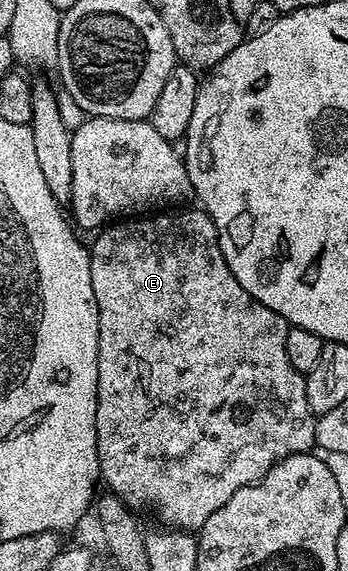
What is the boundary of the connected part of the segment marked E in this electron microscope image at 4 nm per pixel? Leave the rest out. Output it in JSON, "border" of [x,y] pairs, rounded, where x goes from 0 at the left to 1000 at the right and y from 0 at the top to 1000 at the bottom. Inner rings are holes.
{"border":[[[555,361],[526,363],[520,368],[466,368],[451,375],[408,375],[394,382],[351,382],[336,389],[319,391],[313,396],[296,398],[279,408],[282,413],[270,420],[270,429],[256,429],[259,445],[259,478],[264,480],[264,508],[276,515],[276,536],[282,538],[282,702],[276,704],[276,774],[282,776],[282,823],[287,841],[296,849],[307,848],[313,860],[325,867],[342,869],[362,884],[379,893],[397,890],[434,890],[448,902],[457,904],[468,919],[509,925],[514,928],[575,928],[586,921],[586,914],[598,914],[598,907],[609,907],[609,900],[621,900],[621,893],[632,893],[632,886],[644,886],[644,879],[655,879],[655,872],[667,872],[667,865],[678,865],[678,858],[690,858],[716,848],[733,848],[739,841],[759,830],[770,830],[770,823],[782,823],[782,816],[802,813],[816,802],[828,802],[839,795],[862,795],[865,792],[891,792],[902,785],[902,746],[908,730],[885,711],[885,683],[879,681],[879,660],[871,653],[851,648],[851,641],[839,641],[839,634],[828,634],[828,578],[836,569],[825,567],[816,557],[805,557],[805,550],[793,550],[793,543],[770,543],[770,536],[759,536],[747,529],[736,529],[736,522],[724,522],[724,515],[713,515],[713,508],[701,508],[701,501],[690,501],[690,494],[678,494],[678,485],[667,482],[667,473],[655,473],[655,459],[644,459],[644,445],[626,429],[626,405],[609,389],[609,382],[598,373],[583,371],[578,363]]]}

